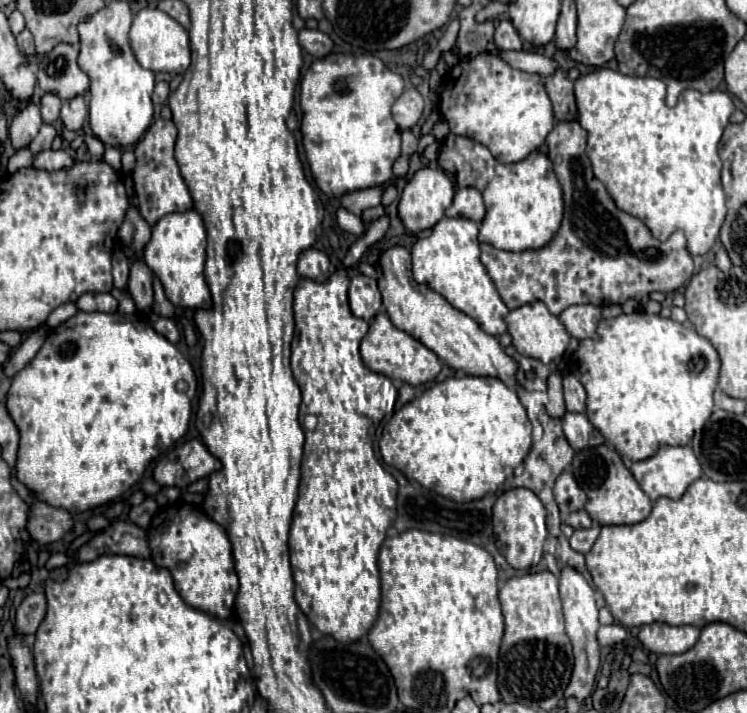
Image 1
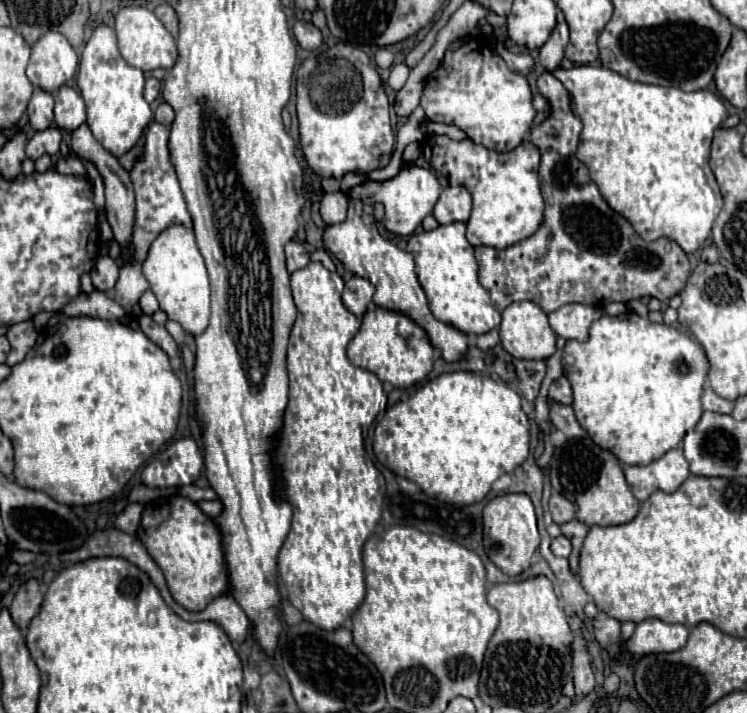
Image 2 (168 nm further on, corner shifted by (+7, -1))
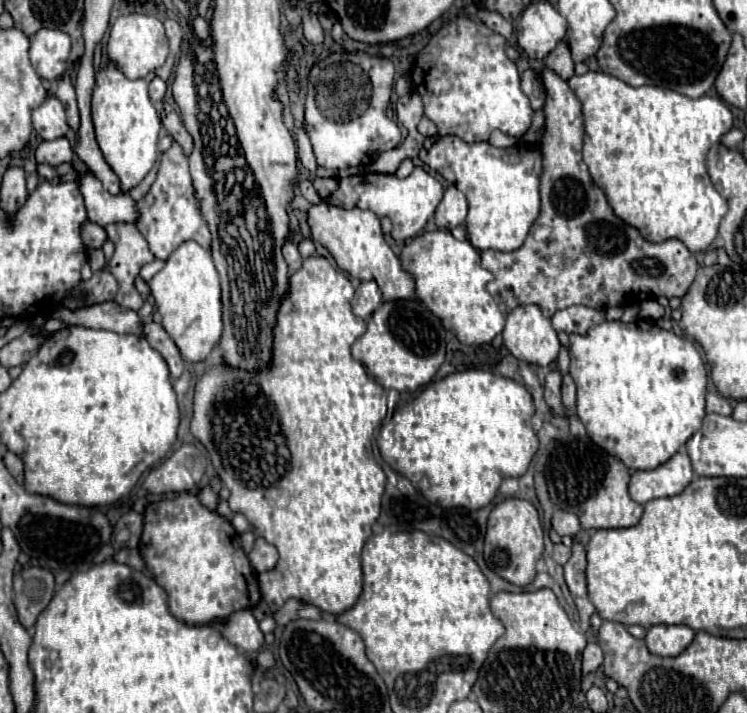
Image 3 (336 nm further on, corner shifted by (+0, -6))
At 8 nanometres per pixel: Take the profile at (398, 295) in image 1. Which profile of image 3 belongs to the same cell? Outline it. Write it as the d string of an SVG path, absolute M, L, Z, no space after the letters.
M320 201L308 211L308 223L312 229L314 241L322 243L330 251L338 267L346 271L350 277L361 281L371 279L376 281L384 301L398 301L398 299L416 301L418 299L414 277L402 267L402 261L394 255L394 251L384 241L384 233L380 229L380 219L376 213L362 211L362 209L346 211Z

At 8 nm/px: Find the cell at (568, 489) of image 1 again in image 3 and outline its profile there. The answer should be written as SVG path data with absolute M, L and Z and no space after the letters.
M556 509L554 511L552 527L556 529L558 535L576 535L582 529L578 515L574 515L570 511L564 511L564 509Z

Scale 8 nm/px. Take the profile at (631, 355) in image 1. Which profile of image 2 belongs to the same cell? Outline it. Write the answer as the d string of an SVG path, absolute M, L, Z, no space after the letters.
M633 312L601 316L591 324L587 342L567 340L563 348L563 370L573 388L577 422L587 430L595 444L613 452L624 465L647 465L655 458L661 458L667 450L677 448L683 434L693 430L703 414L701 392L709 372L703 348L675 326L655 324Z

